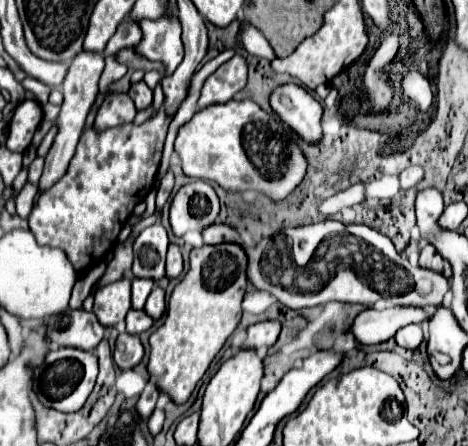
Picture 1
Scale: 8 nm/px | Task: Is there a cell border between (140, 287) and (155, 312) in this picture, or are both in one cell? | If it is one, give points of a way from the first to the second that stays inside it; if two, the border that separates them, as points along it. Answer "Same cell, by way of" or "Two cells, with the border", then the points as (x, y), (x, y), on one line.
Two cells, with the border (144, 309), (147, 298), (149, 297), (149, 294), (151, 293), (151, 290), (153, 290), (154, 286)

